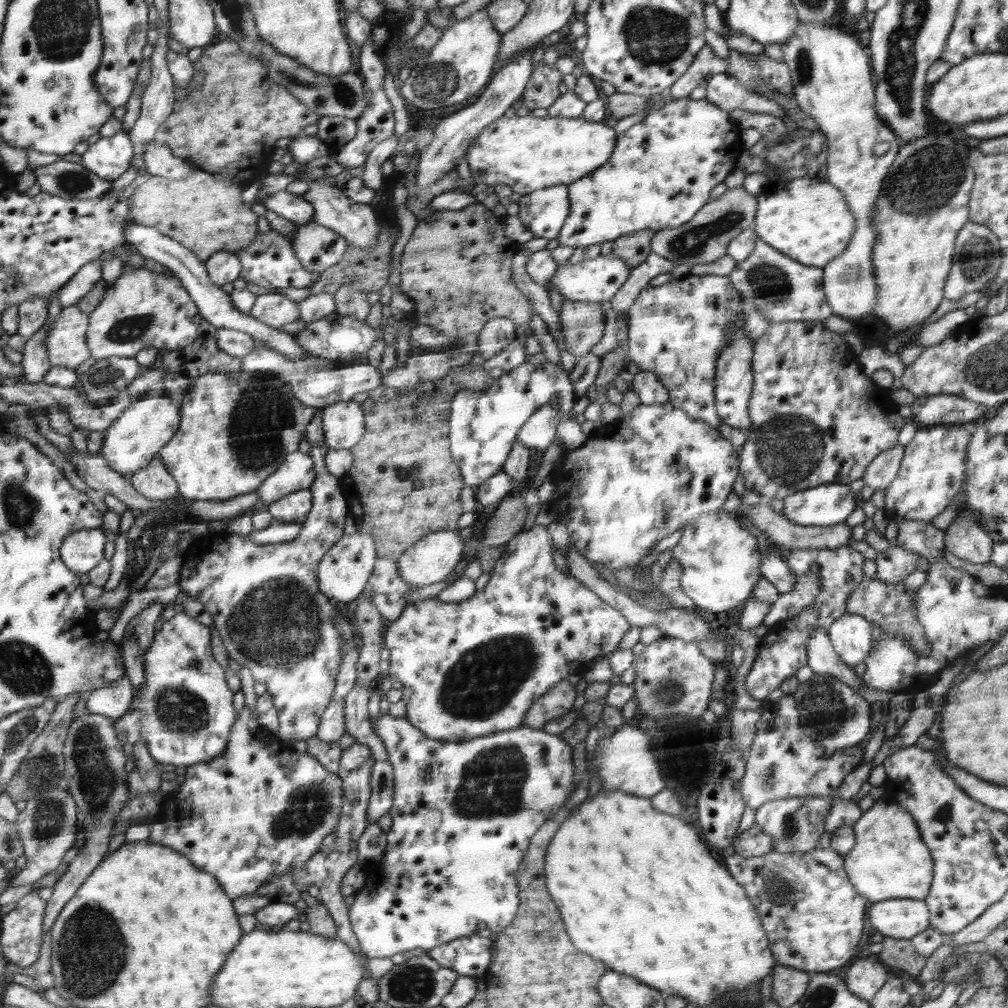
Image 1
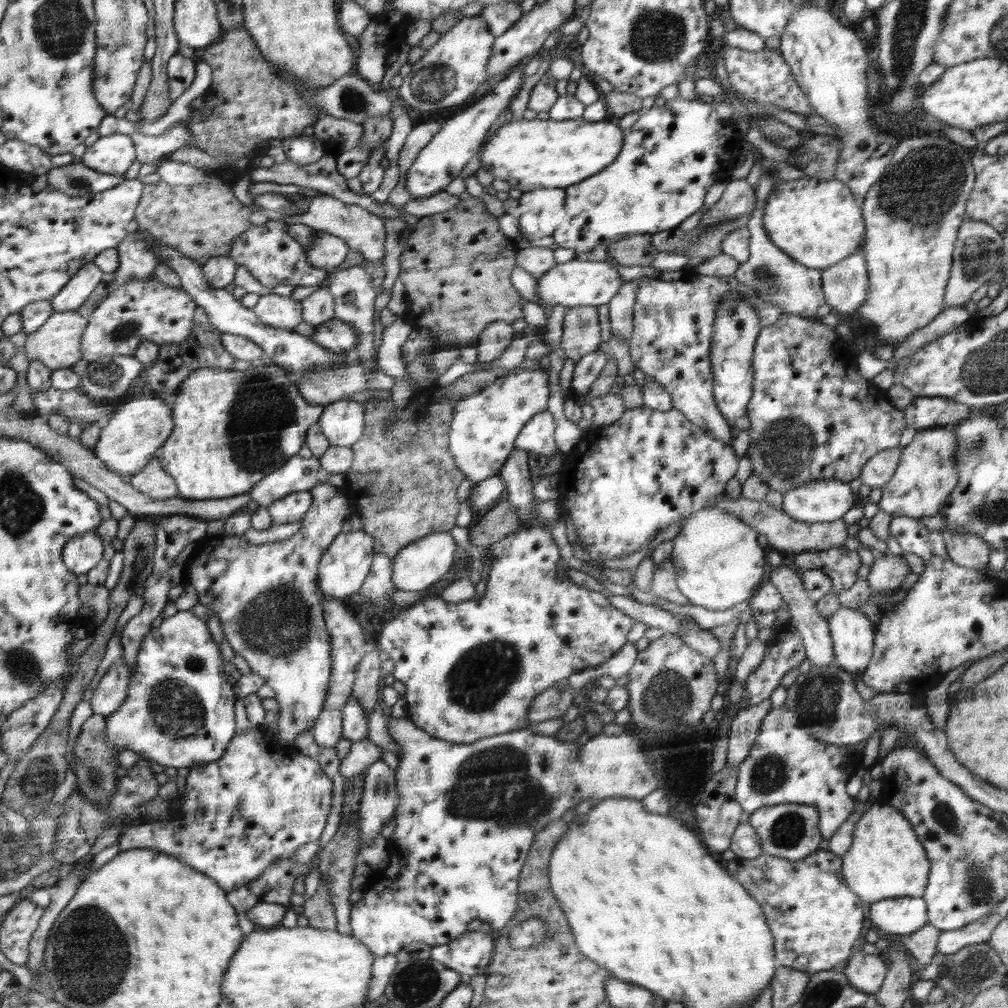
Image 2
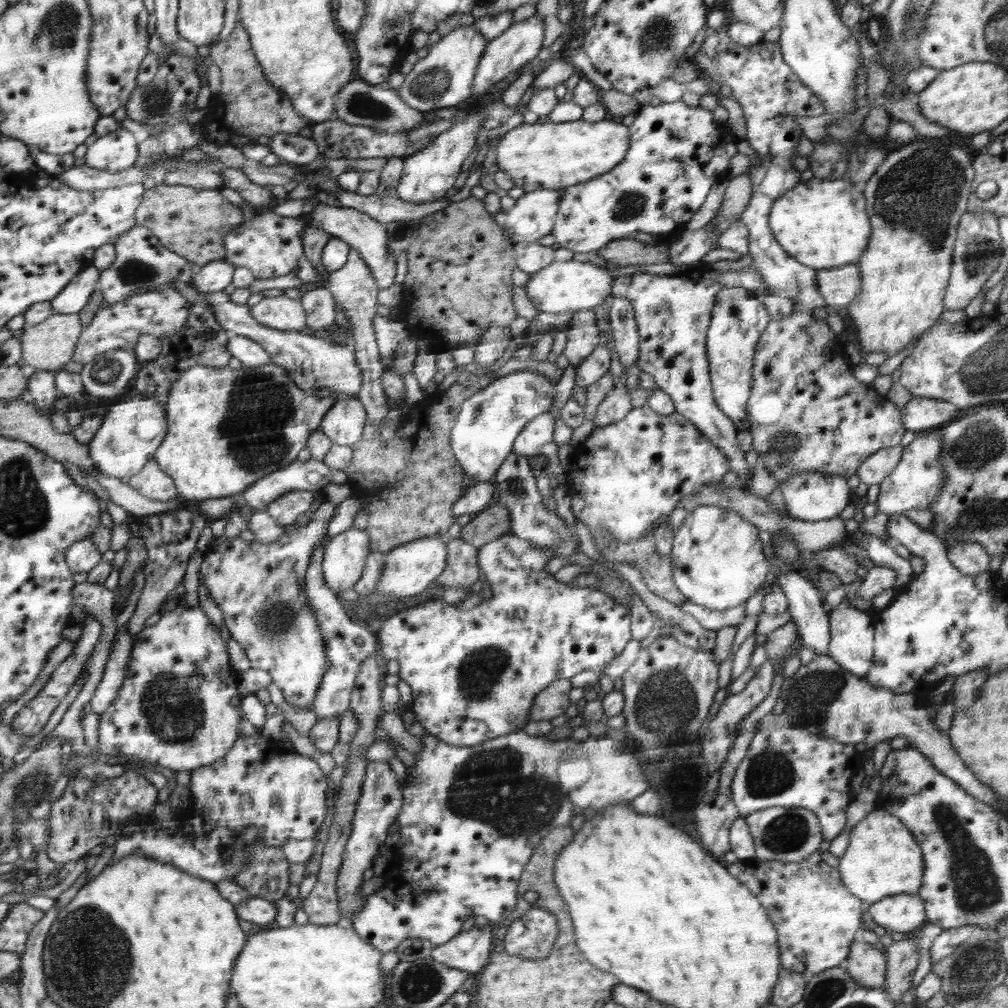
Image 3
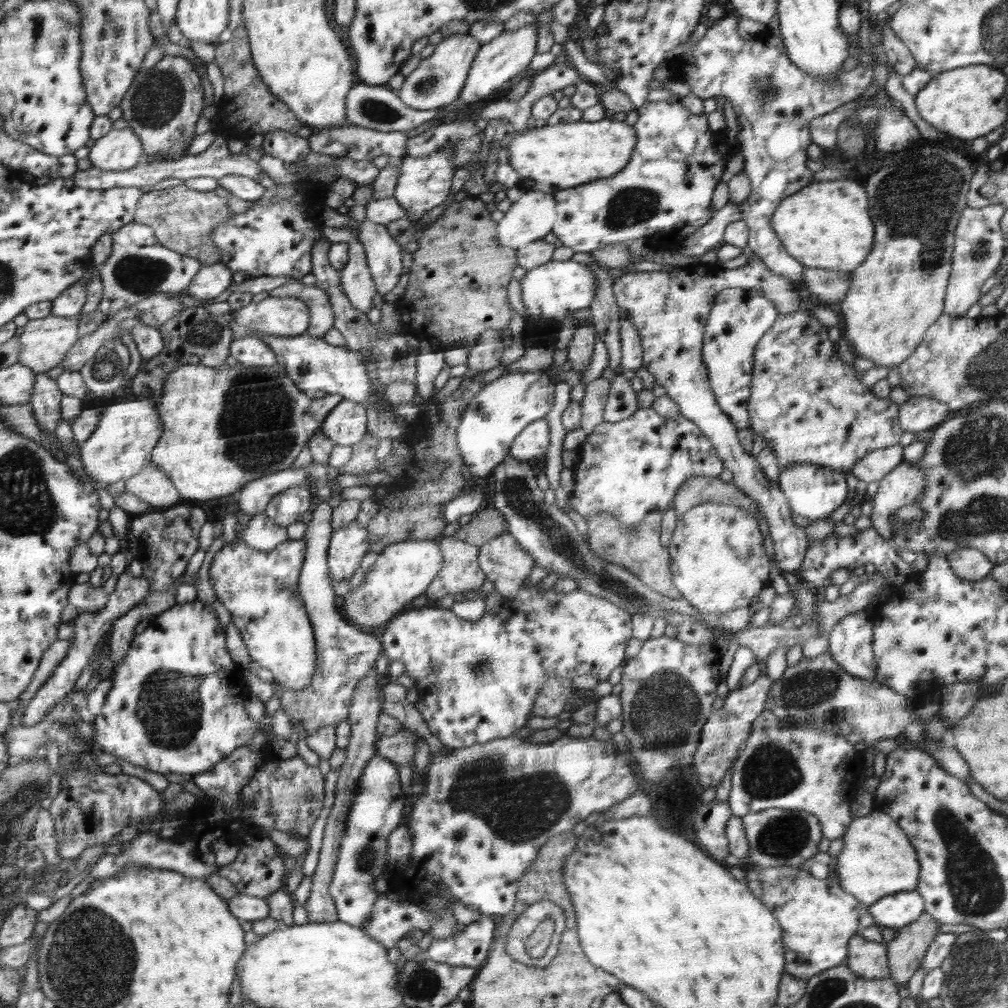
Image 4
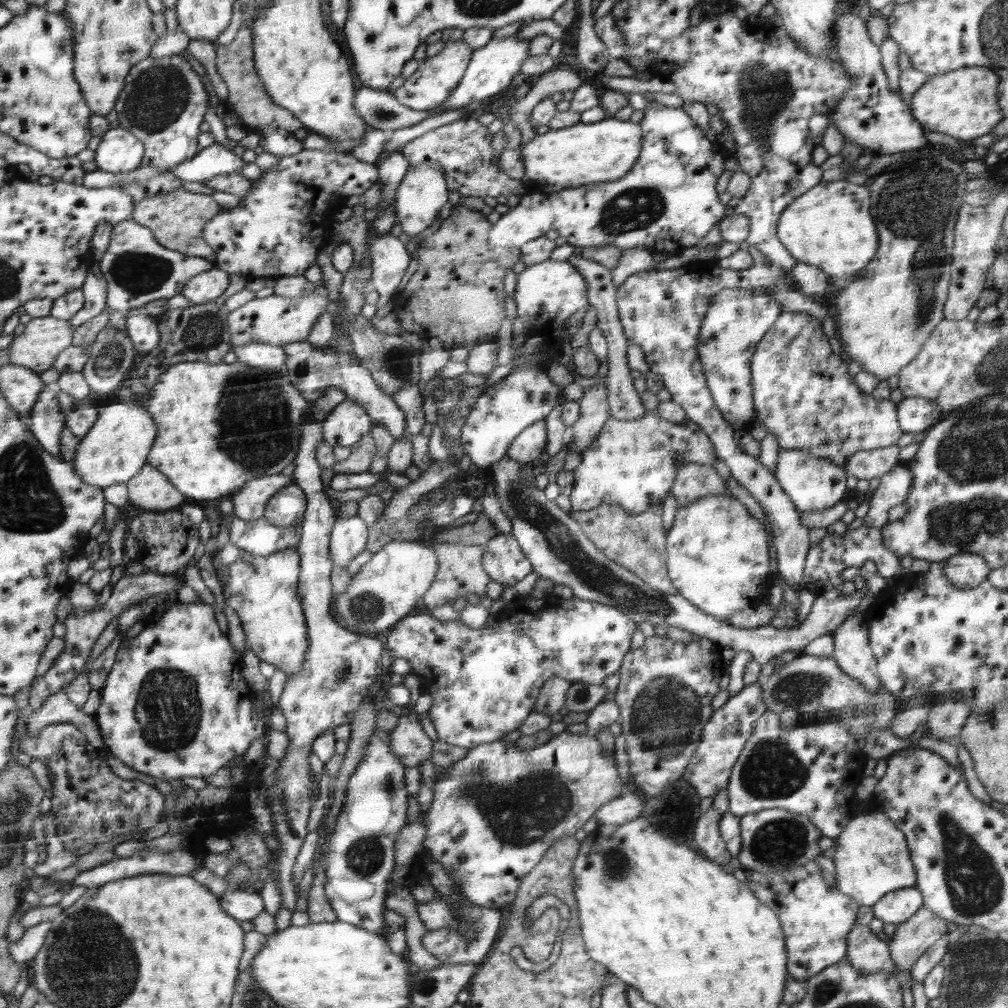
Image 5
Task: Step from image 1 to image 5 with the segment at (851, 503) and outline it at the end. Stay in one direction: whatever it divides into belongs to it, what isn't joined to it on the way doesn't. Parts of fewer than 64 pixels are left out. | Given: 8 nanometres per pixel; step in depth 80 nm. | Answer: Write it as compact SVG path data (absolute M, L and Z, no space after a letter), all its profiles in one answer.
M782 449L778 454L778 463L774 476L791 498L796 510L802 512L820 512L838 504L847 493L847 475L844 468L834 465L828 459L808 455L800 449Z

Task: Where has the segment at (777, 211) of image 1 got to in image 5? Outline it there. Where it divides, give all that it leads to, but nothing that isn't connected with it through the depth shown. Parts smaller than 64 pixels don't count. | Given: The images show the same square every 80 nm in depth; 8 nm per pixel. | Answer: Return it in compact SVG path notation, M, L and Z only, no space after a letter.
M846 180L822 182L810 188L786 207L777 222L777 235L787 251L800 262L814 265L827 274L831 290L837 294L857 279L858 274L874 258L879 238L874 220L870 216L871 195L863 185L850 183Z

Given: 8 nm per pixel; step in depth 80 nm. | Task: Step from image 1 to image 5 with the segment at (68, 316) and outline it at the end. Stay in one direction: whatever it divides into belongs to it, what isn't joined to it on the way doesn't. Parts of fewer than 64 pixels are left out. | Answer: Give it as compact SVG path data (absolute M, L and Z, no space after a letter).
M53 316L33 318L22 334L14 336L10 345L10 364L44 372L53 366L57 356L73 344L76 334L67 320Z

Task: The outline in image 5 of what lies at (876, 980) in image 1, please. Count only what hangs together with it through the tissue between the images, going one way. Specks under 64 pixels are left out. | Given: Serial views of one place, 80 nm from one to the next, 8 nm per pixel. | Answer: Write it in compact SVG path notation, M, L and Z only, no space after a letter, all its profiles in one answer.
M855 923L852 927L847 937L846 959L856 970L868 973L894 970L889 944L874 935L868 925Z

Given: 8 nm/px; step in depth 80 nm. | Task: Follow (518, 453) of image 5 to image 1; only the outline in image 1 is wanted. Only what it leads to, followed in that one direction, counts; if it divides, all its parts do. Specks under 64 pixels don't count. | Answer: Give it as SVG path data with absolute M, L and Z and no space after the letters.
M546 404L538 408L517 435L517 441L525 444L528 449L546 451L556 438L558 427L558 410L554 406Z

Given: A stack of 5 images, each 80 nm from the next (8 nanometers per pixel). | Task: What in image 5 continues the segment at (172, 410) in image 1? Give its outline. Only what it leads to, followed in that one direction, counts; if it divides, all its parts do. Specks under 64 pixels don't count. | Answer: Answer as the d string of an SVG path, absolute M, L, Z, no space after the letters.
M127 399L104 405L94 426L76 446L74 468L86 484L92 486L106 488L128 482L148 464L159 431L153 417L140 405L129 403Z

